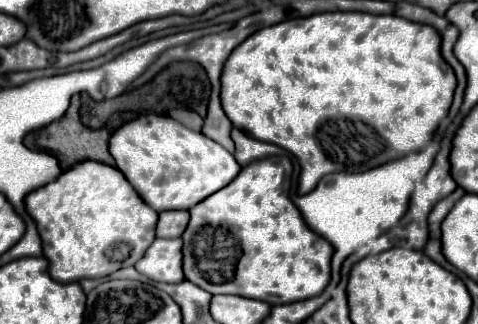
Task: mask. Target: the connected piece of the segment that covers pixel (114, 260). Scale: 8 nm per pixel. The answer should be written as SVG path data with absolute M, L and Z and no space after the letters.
M85 160L63 172L55 182L33 190L25 198L29 216L37 224L43 242L43 256L49 260L49 274L55 282L79 282L83 278L105 278L115 270L133 266L155 240L157 212L147 206L127 178L113 166Z

